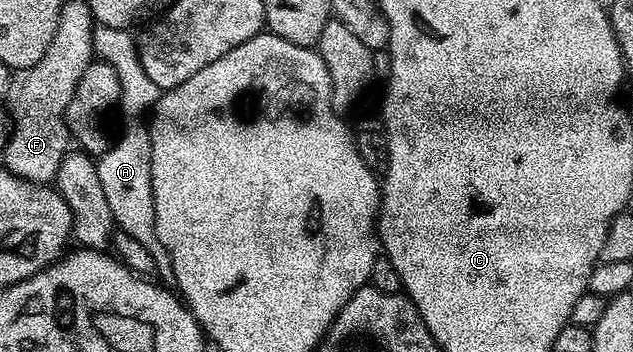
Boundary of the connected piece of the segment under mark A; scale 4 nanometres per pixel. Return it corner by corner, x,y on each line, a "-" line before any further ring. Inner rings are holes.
96,25
93,32
93,48
95,58
107,62
117,72
117,80
121,80
121,100
119,110
127,119
122,119
121,129
112,141
110,148
98,155
95,167
97,177
101,180
101,188
105,188
105,201
109,204
109,212
113,212
113,220
120,231
128,233
137,240
153,256
155,274
170,275
171,261
165,248
157,240
155,231
155,209
153,208
153,176
151,161
153,160
153,144
148,123
139,117
150,115
161,91
153,80
141,68
137,38
130,29
109,28
-
123,126
123,131
122,130
-
120,133
120,134
119,134

